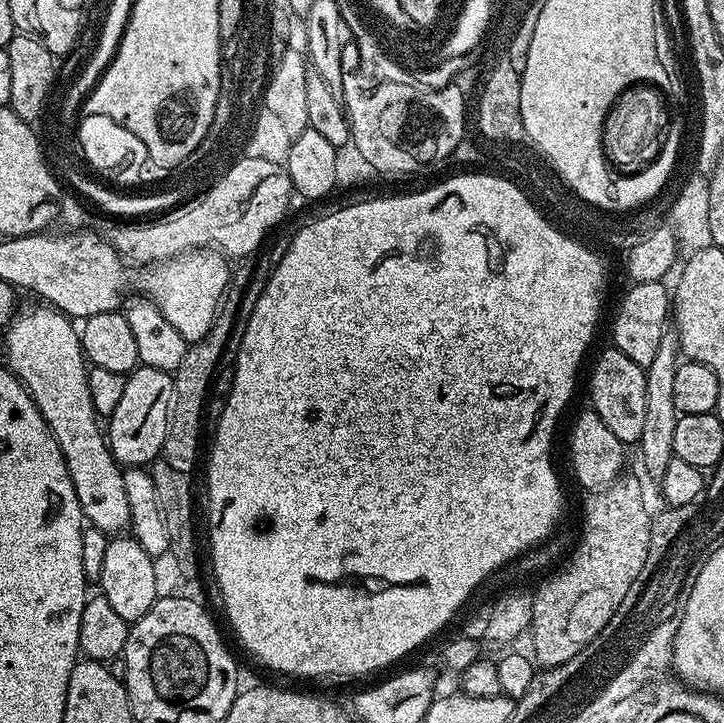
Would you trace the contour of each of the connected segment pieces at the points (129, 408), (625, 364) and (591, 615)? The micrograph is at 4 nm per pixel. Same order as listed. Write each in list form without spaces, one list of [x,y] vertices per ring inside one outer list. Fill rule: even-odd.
[[[138,366],[133,372],[127,373],[126,391],[122,393],[121,400],[114,414],[106,420],[106,443],[117,464],[127,467],[141,467],[151,465],[163,453],[166,442],[168,420],[172,417],[172,399],[174,398],[173,373],[154,370]]]
[[[608,346],[608,349],[592,364],[592,377],[588,380],[588,392],[592,395],[591,411],[596,412],[598,418],[602,418],[602,422],[606,422],[606,426],[610,426],[614,438],[618,438],[626,446],[639,445],[646,415],[645,369],[630,362],[630,358],[626,358],[626,354],[622,354],[622,350],[618,350],[615,346]]]
[[[621,474],[610,486],[593,491],[584,504],[584,529],[566,559],[557,567],[553,576],[548,576],[534,588],[532,601],[532,627],[530,638],[537,644],[541,660],[545,663],[568,659],[577,649],[593,641],[597,632],[605,631],[613,623],[616,611],[624,604],[631,588],[637,587],[636,579],[642,574],[642,565],[650,550],[650,511],[644,505],[644,488],[636,476]]]

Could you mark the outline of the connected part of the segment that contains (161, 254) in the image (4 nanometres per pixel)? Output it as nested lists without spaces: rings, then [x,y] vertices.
[[[244,154],[202,195],[189,198],[147,222],[113,223],[116,225],[102,232],[102,236],[120,257],[136,266],[172,260],[194,248],[216,249],[228,258],[248,258],[265,243],[264,235],[287,214],[288,199],[293,196],[283,163]]]

